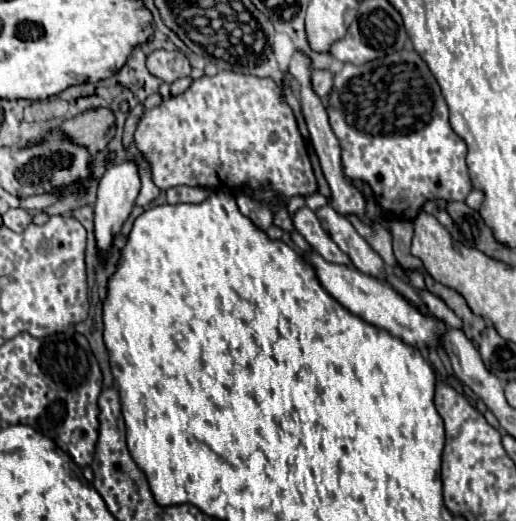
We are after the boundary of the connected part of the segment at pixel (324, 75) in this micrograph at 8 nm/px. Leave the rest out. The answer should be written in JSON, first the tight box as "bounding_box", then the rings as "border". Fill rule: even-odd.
{"bounding_box":[311,70,333,98],"border":[[[317,70],[317,72],[311,74],[311,84],[313,84],[313,92],[319,98],[323,98],[333,88],[333,74],[329,70]]]}

